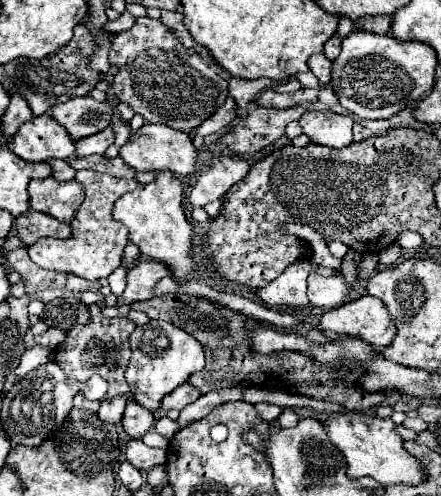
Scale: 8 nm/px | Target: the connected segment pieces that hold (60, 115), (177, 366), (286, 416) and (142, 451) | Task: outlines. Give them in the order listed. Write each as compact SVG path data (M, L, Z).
M75 97L67 103L51 107L49 115L61 123L73 141L103 131L113 117L109 103L99 103L93 97Z
M149 321L147 325L139 325L131 335L131 361L125 371L125 379L131 387L133 401L137 401L147 411L155 413L165 395L175 391L175 387L187 383L187 379L201 371L205 365L203 347L183 329L167 323L167 321Z
M285 409L281 415L279 415L279 427L281 429L287 429L287 427L295 427L297 425L297 421L299 421L299 417L297 417L297 413L293 411L293 409Z
M133 439L127 443L127 461L139 471L151 471L157 465L167 461L167 449L153 449L147 447L141 439Z

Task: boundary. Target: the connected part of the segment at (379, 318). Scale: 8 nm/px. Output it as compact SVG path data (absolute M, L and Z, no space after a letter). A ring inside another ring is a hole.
M371 295L327 311L321 317L321 329L329 335L361 337L377 349L391 345L395 337L395 327L385 305Z

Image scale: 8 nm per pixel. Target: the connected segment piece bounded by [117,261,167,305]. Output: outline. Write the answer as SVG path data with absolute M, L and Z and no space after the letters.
M143 261L139 265L135 263L127 271L127 287L125 287L123 295L119 297L117 305L131 305L133 301L151 299L155 281L165 277L165 269L167 267L159 261Z

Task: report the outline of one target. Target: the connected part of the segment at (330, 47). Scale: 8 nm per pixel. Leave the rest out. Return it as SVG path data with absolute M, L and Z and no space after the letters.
M333 35L327 43L325 43L325 55L327 55L327 59L337 59L339 57L339 53L341 53L341 39L337 37L337 35Z

